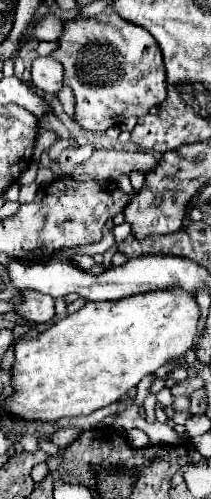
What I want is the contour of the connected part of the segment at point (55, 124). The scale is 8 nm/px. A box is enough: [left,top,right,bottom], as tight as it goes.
[40,117,70,139]

